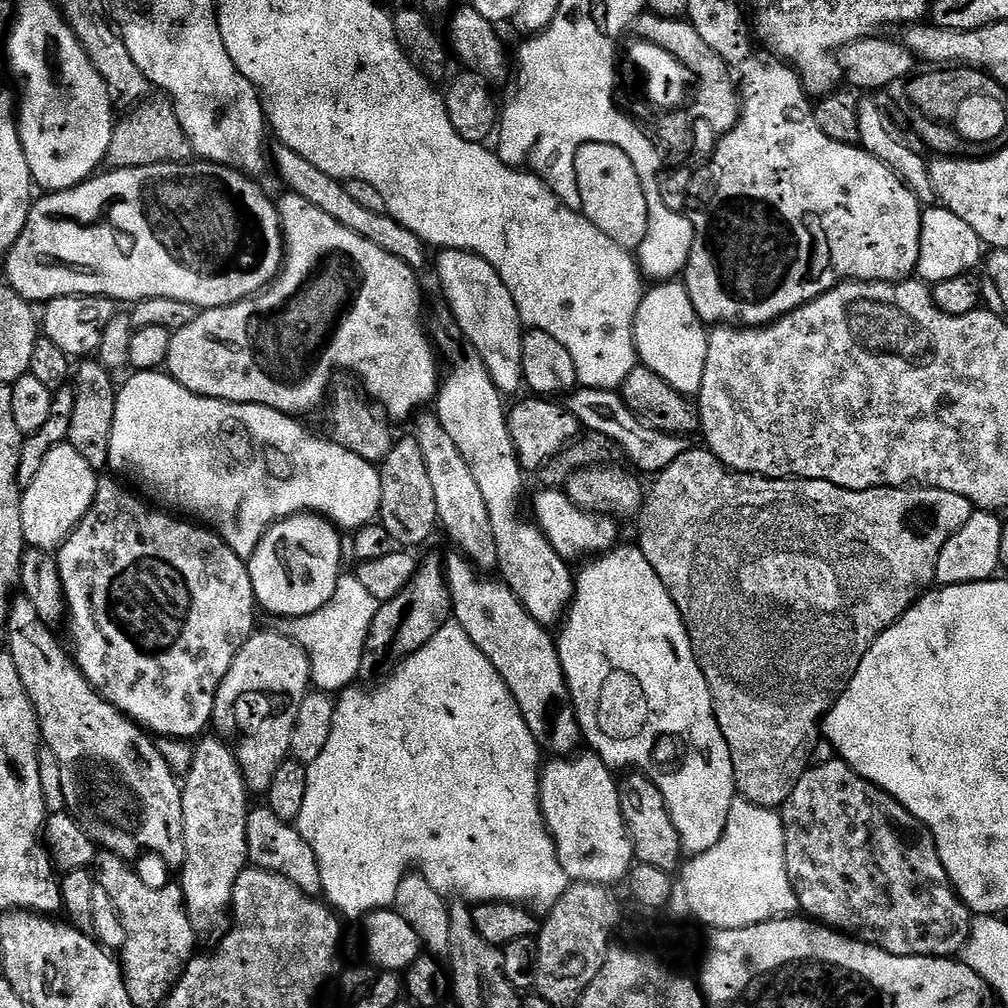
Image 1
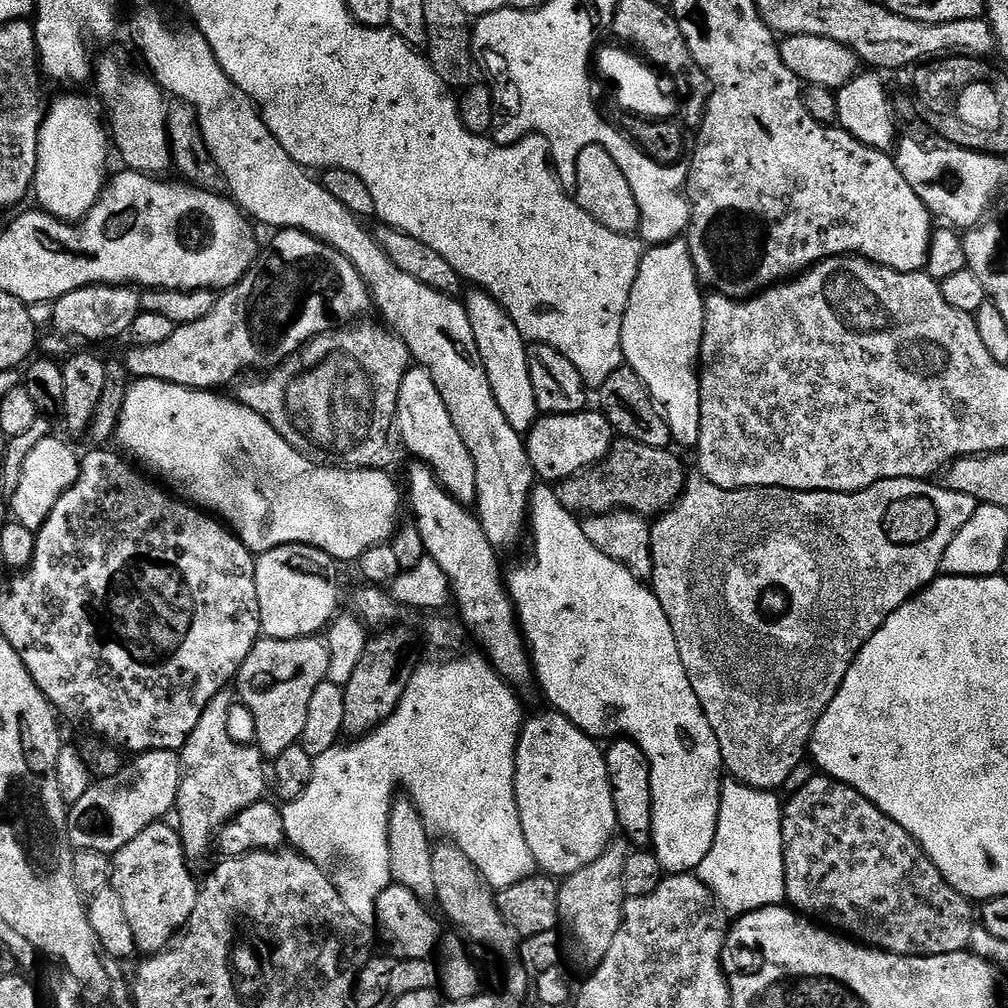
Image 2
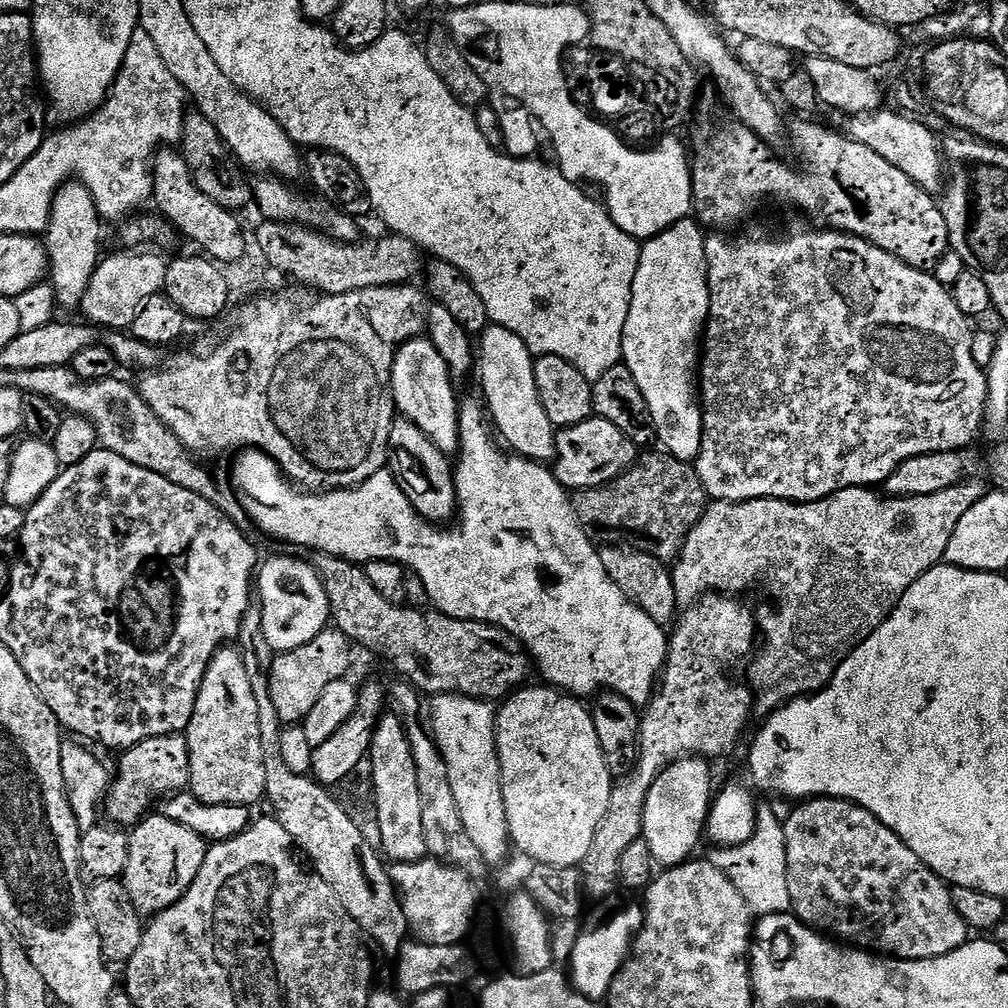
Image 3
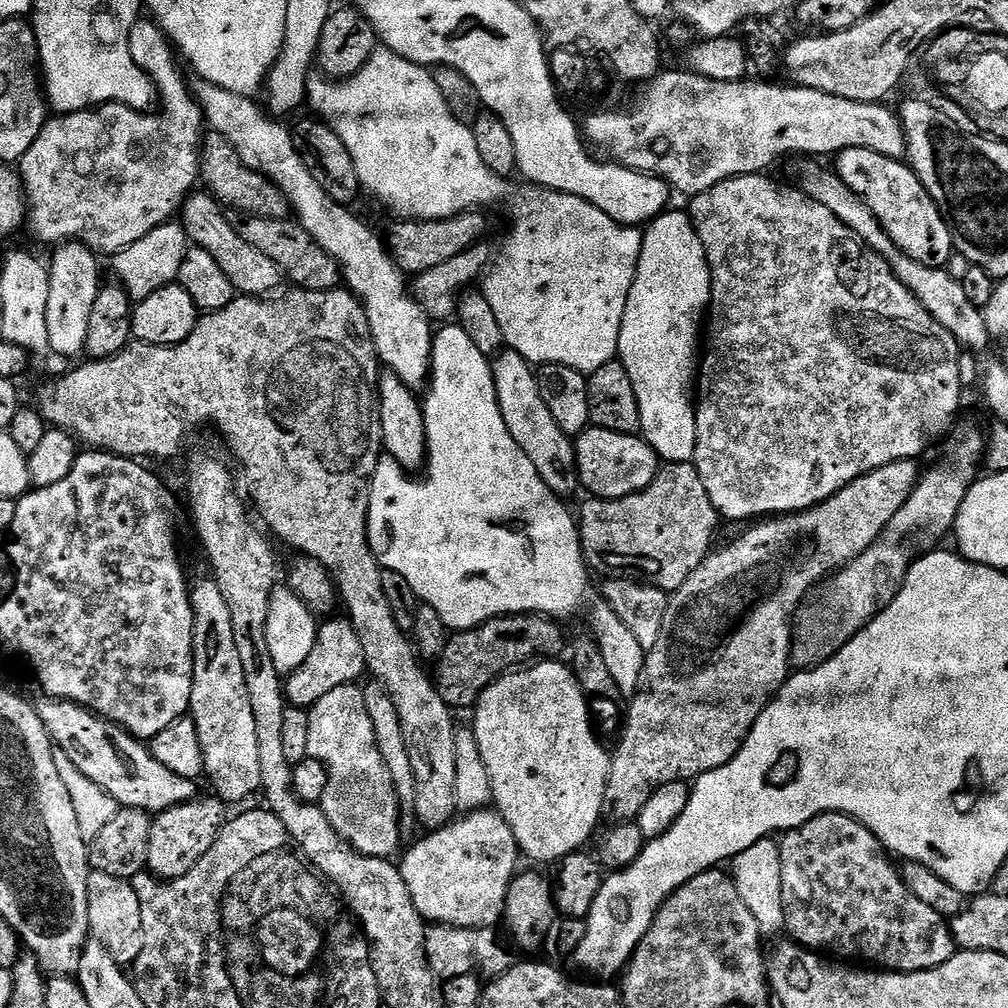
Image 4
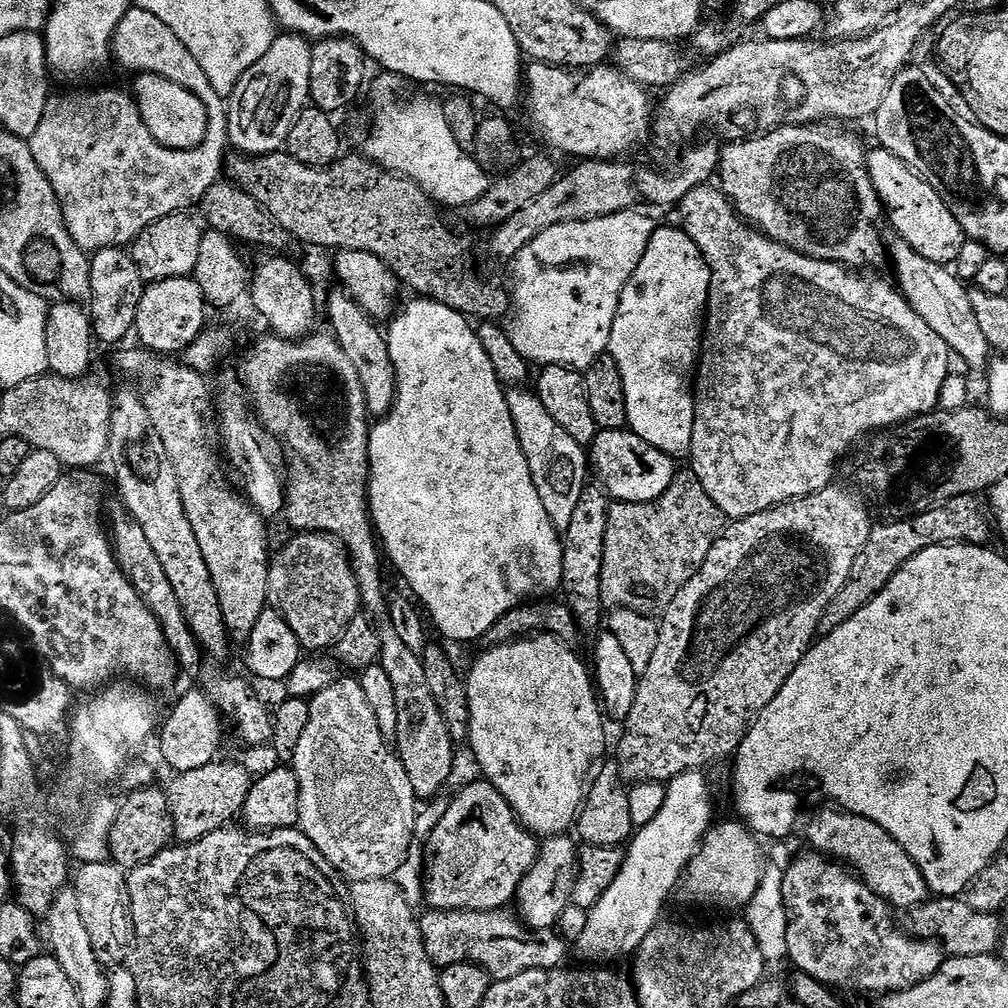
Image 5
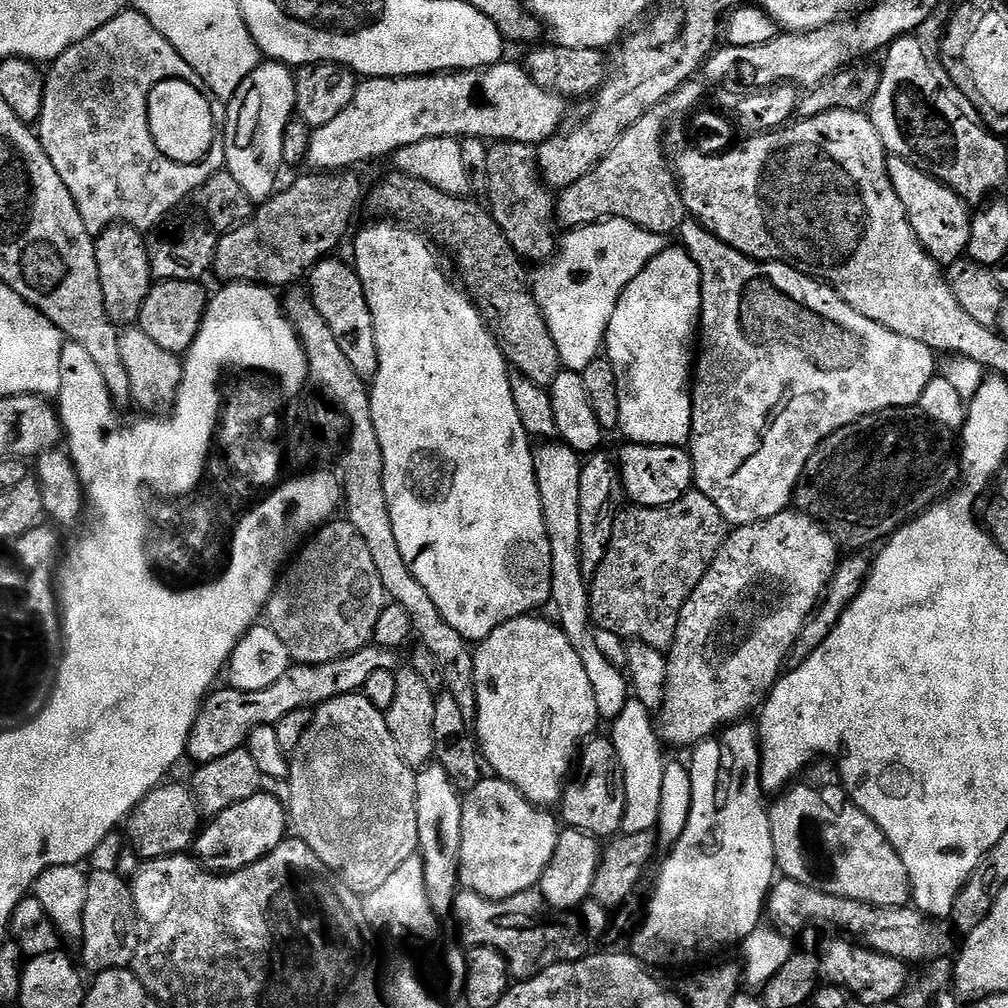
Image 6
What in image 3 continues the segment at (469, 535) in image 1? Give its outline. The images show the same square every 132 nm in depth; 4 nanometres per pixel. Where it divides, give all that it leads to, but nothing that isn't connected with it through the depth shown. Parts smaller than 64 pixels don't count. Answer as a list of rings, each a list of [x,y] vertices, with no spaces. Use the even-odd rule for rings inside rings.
[[[417,338],[397,348],[392,367],[392,397],[397,413],[414,422],[438,450],[456,454],[460,451],[460,404],[452,383],[454,377],[448,370],[448,363],[438,354],[431,340]]]

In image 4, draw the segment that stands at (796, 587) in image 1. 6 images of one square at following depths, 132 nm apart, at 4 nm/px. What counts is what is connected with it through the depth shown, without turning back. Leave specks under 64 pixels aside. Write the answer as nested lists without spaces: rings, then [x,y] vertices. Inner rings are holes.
[[[962,438],[957,439],[954,444],[952,453],[949,454],[948,461],[946,461],[945,464],[940,464],[937,468],[930,469],[929,472],[927,469],[927,471],[921,475],[920,483],[912,489],[910,498],[904,503],[902,510],[898,510],[898,514],[894,514],[894,518],[887,526],[885,526],[884,531],[880,533],[879,538],[877,538],[877,540],[875,540],[874,543],[871,544],[870,547],[868,547],[858,558],[854,558],[849,564],[845,564],[844,567],[831,578],[825,579],[824,583],[819,585],[819,587],[817,587],[815,591],[805,599],[804,603],[796,609],[794,623],[792,625],[792,662],[797,669],[803,670],[806,668],[815,668],[817,664],[826,662],[834,654],[838,654],[838,650],[842,650],[842,646],[846,646],[846,642],[853,640],[853,638],[855,638],[855,636],[860,633],[861,630],[865,628],[869,622],[876,617],[876,615],[878,615],[878,613],[880,613],[886,606],[890,606],[890,602],[895,598],[896,593],[904,587],[904,580],[908,577],[908,569],[914,559],[913,553],[908,553],[908,543],[920,544],[923,540],[936,540],[939,536],[944,536],[947,532],[949,535],[949,533],[953,531],[956,519],[958,518],[958,510],[962,506],[966,494],[972,489],[972,485],[976,483],[978,479],[978,473],[976,473],[976,471],[979,470],[980,464],[982,468],[982,461],[986,456],[986,444],[965,444]]]

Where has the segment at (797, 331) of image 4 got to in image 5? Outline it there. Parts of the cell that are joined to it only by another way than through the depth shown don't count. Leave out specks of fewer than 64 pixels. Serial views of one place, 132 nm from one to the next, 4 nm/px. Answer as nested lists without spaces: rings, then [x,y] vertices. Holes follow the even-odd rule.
[[[705,182],[699,184],[694,190],[690,190],[690,194],[686,194],[686,198],[682,198],[682,202],[678,205],[678,213],[680,212],[679,223],[682,225],[684,233],[691,238],[694,242],[694,246],[698,246],[698,250],[702,254],[702,258],[706,262],[706,266],[710,270],[710,290],[708,291],[708,311],[706,313],[706,323],[704,325],[704,334],[702,337],[702,347],[700,350],[700,359],[698,361],[698,367],[694,373],[694,395],[696,397],[696,417],[694,418],[694,434],[692,435],[692,450],[690,453],[690,470],[698,478],[698,482],[702,482],[702,487],[706,489],[706,494],[710,494],[710,498],[714,498],[714,502],[718,506],[718,510],[722,510],[725,517],[732,520],[741,520],[747,516],[753,516],[759,512],[765,512],[771,508],[778,507],[779,504],[787,504],[789,500],[801,500],[804,496],[813,496],[815,492],[820,492],[824,488],[829,487],[833,483],[832,475],[836,472],[836,463],[863,438],[867,432],[879,433],[881,430],[891,429],[893,426],[899,426],[904,423],[905,420],[912,420],[916,416],[924,416],[928,412],[937,411],[940,395],[942,394],[943,383],[946,382],[950,375],[950,369],[948,369],[948,358],[950,359],[949,348],[914,312],[907,301],[902,297],[899,291],[891,284],[892,288],[888,284],[879,284],[876,280],[867,280],[864,274],[857,274],[855,271],[849,270],[842,264],[831,264],[825,260],[815,260],[809,256],[803,256],[798,254],[794,250],[789,248],[783,248],[781,244],[775,244],[774,241],[769,240],[768,237],[760,235],[755,228],[744,223],[740,219],[740,215],[736,212],[736,209],[732,207],[732,203],[729,202],[728,197],[720,191],[719,187],[713,186],[711,183]]]

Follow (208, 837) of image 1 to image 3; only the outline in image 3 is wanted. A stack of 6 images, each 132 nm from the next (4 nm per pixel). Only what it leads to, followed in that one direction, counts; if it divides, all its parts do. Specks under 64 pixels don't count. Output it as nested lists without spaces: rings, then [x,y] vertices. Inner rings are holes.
[[[236,646],[219,648],[202,678],[187,730],[190,750],[188,788],[203,804],[253,806],[265,799],[266,762],[258,730],[258,702]]]

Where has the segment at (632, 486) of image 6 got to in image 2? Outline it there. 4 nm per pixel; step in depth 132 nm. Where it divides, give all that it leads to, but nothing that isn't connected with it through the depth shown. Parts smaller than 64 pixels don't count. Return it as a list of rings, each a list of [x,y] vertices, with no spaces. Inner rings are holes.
[[[598,410],[570,414],[541,415],[526,433],[530,466],[544,482],[559,482],[601,464],[612,449],[614,433],[610,422]]]

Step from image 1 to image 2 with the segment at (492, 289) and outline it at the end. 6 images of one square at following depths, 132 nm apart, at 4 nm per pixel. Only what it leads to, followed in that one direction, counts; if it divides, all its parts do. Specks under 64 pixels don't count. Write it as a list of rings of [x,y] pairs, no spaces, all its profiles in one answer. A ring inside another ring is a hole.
[[[479,290],[472,292],[467,299],[465,297],[464,305],[471,329],[474,330],[475,341],[478,342],[483,366],[486,367],[494,402],[498,402],[502,414],[506,414],[506,422],[510,422],[514,430],[526,434],[538,419],[534,386],[530,386],[527,341],[504,308],[491,295]]]

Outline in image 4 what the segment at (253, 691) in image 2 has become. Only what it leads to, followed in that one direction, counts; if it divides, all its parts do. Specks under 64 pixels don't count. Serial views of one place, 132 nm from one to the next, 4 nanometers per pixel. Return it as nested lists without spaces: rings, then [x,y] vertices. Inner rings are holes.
[[[341,618],[341,620],[325,619],[316,630],[316,645],[314,650],[310,650],[310,658],[306,658],[306,662],[302,662],[302,666],[298,666],[298,670],[287,673],[284,680],[284,694],[287,703],[294,708],[309,709],[313,704],[318,702],[318,698],[323,698],[325,694],[330,694],[330,690],[334,690],[338,686],[346,686],[347,684],[356,684],[359,676],[365,675],[364,655],[362,654],[362,641],[358,639],[358,630],[354,630],[351,620]]]

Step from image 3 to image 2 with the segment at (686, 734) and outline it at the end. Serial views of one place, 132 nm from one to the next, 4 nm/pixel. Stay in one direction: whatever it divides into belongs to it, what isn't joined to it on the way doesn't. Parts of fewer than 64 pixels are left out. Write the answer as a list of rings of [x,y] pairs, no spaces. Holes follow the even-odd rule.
[[[613,839],[608,849],[594,862],[590,862],[590,866],[563,877],[560,884],[558,924],[562,929],[562,948],[566,953],[567,963],[569,960],[576,968],[597,968],[602,958],[606,958],[606,950],[610,950],[610,942],[614,942],[618,926],[622,926],[626,899],[622,873],[629,851],[627,840]]]

